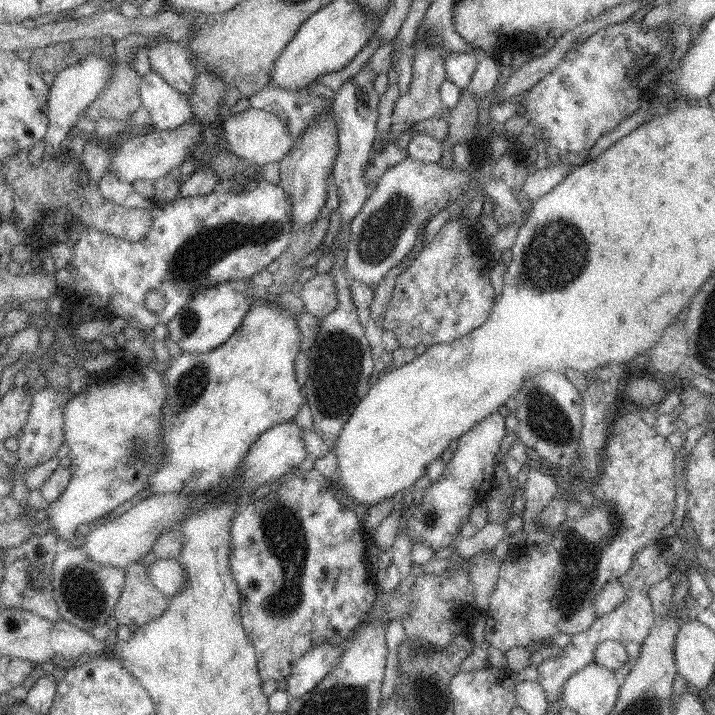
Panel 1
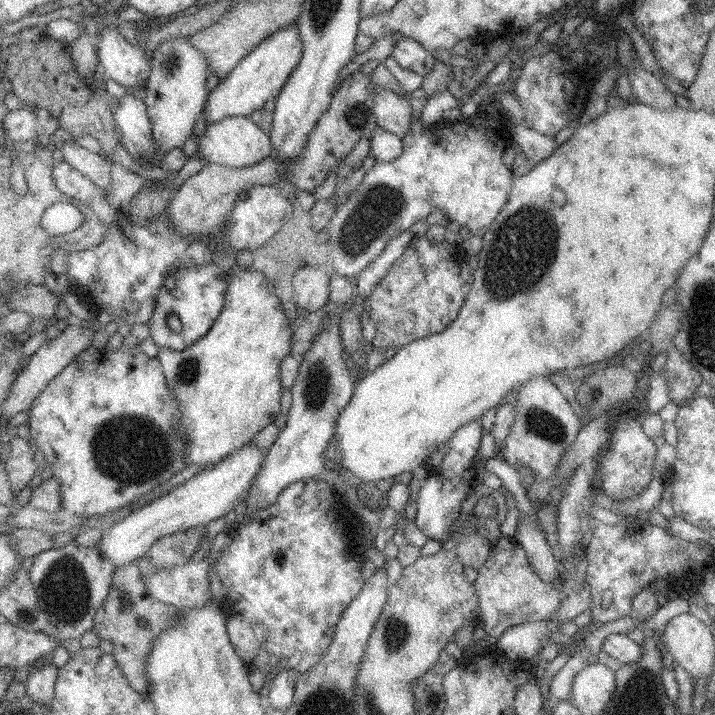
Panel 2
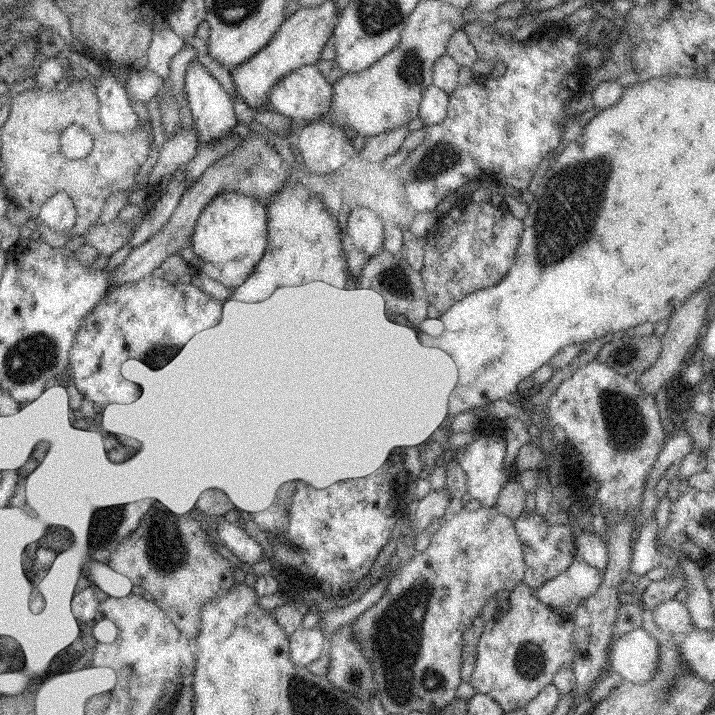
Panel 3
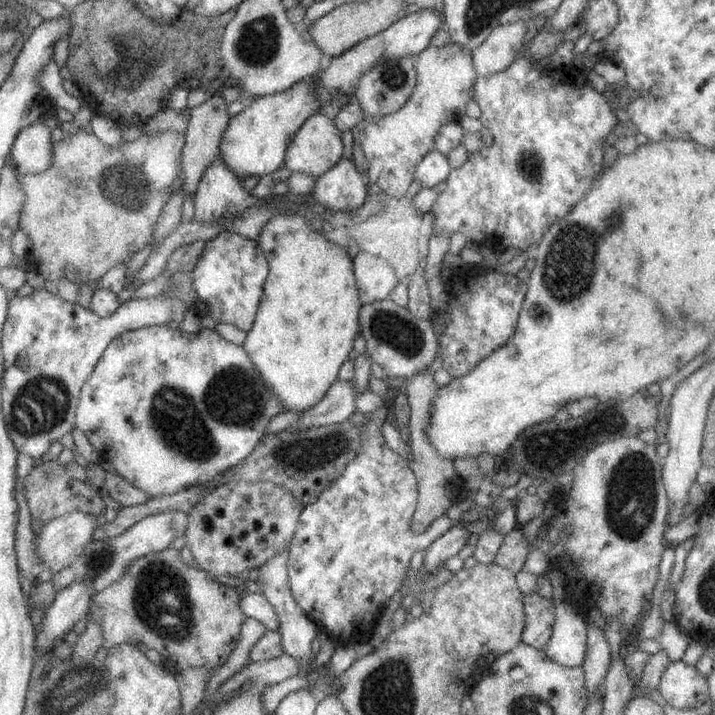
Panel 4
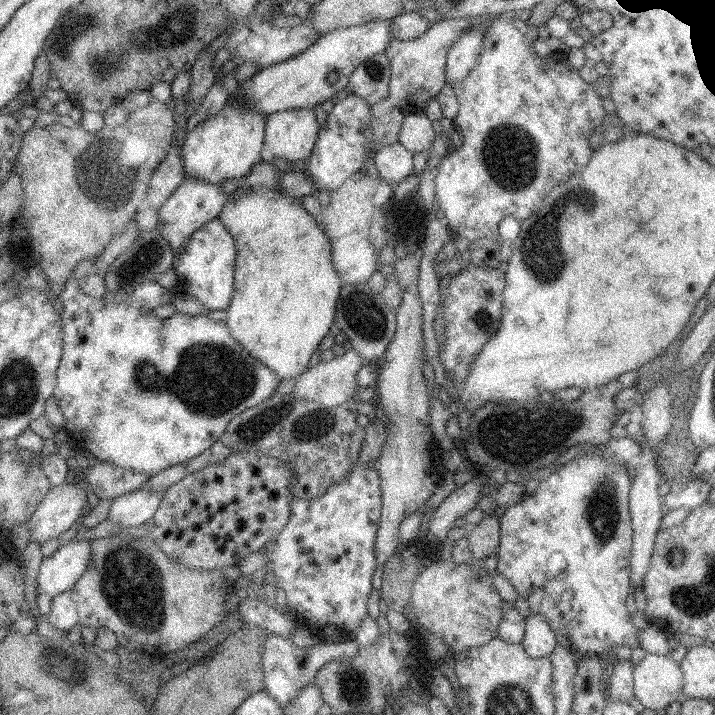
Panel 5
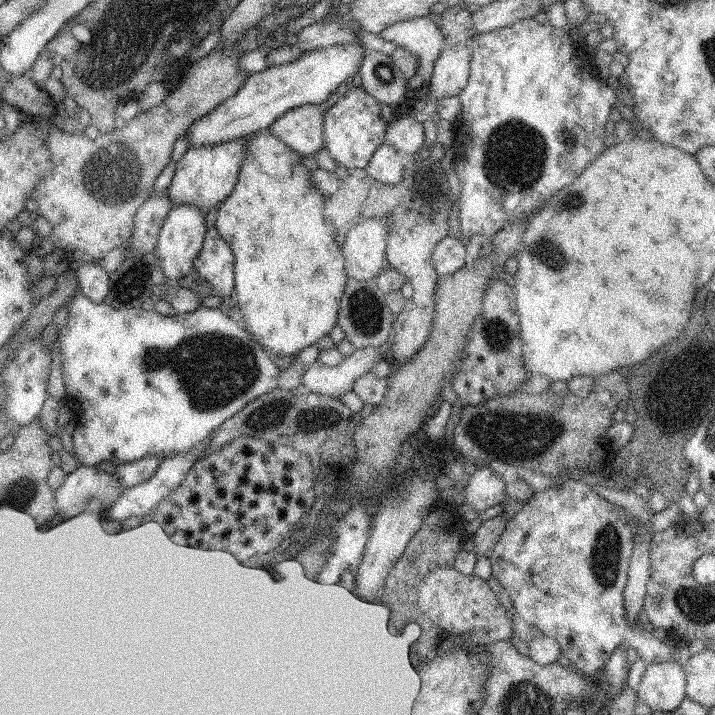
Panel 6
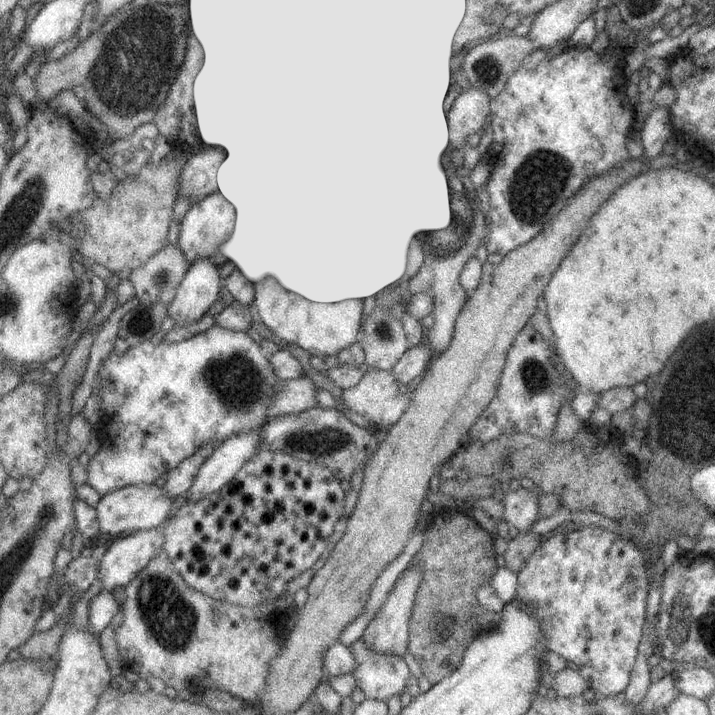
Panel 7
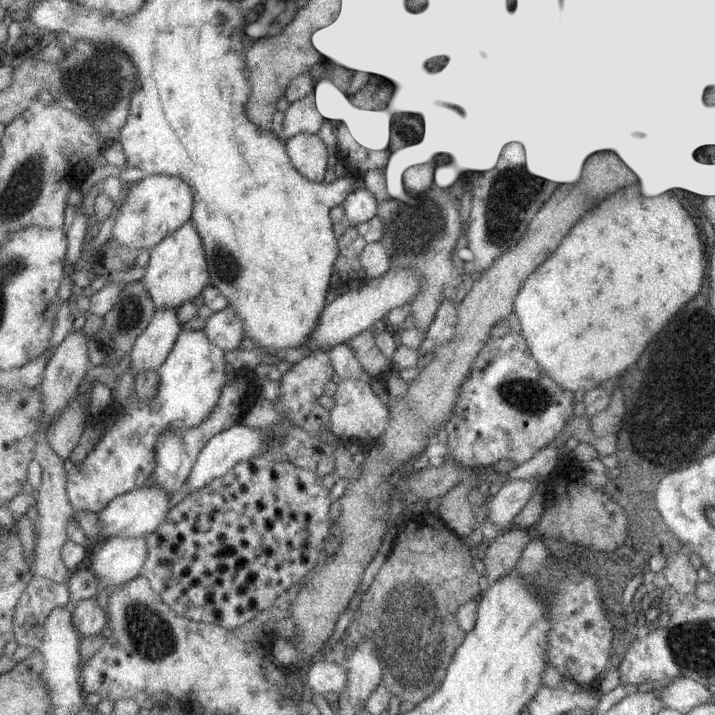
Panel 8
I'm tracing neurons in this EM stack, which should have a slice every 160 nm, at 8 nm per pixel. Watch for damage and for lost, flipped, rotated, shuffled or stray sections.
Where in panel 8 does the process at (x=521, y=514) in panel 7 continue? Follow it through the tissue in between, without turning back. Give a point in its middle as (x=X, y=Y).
(x=513, y=495)

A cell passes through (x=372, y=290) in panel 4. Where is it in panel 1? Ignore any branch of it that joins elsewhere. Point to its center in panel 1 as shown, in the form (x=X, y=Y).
(x=318, y=294)

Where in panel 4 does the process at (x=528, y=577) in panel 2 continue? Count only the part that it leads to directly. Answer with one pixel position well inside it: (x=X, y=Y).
(x=539, y=614)

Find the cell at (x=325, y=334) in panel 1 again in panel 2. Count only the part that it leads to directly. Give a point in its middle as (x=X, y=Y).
(x=323, y=388)

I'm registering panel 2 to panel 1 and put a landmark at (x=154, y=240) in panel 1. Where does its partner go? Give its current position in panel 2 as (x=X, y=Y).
(x=123, y=248)

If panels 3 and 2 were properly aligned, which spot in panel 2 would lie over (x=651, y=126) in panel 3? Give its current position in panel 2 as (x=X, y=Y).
(x=602, y=167)

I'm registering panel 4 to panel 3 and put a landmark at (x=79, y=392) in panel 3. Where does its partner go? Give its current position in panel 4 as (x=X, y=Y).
(x=78, y=442)

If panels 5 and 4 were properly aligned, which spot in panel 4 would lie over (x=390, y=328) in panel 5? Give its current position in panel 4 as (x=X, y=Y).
(x=420, y=339)

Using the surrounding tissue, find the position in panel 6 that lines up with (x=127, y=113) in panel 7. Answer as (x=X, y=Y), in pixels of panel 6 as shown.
(x=106, y=87)

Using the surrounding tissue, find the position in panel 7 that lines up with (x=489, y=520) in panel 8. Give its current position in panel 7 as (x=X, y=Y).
(x=517, y=507)

